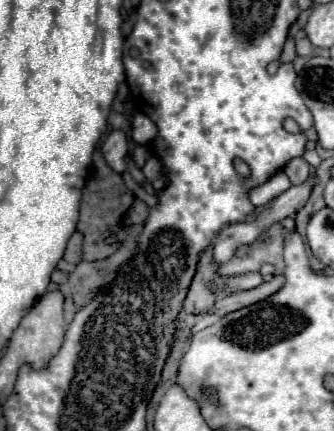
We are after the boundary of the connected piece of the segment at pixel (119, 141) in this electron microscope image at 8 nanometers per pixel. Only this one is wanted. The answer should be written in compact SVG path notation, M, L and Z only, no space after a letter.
M113 130L113 132L107 136L107 140L103 142L101 152L103 152L105 162L107 162L113 170L117 170L117 172L125 170L125 160L123 160L123 158L125 158L125 154L127 154L127 138L125 138L125 134L123 134L121 130Z

